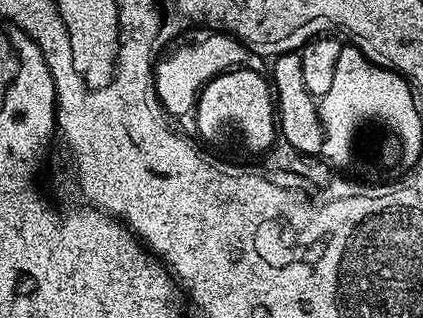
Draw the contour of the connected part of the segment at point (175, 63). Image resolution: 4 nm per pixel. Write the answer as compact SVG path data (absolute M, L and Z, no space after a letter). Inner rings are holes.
M227 32L215 33L208 34L205 38L196 38L193 42L184 42L181 46L173 45L157 61L155 65L156 96L159 105L163 106L169 115L191 115L195 111L200 93L212 78L233 68L249 65L250 52L240 41Z

